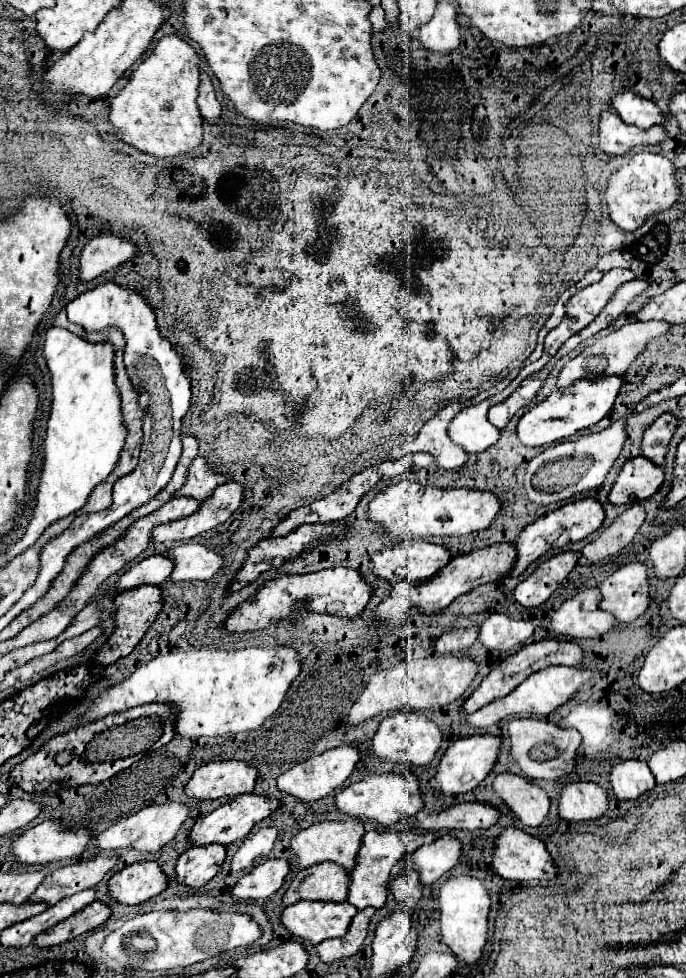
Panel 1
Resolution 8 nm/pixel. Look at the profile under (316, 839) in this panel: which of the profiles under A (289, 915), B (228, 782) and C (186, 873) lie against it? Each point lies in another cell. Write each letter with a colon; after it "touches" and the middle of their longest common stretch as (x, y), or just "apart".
A: apart
B: apart
C: apart

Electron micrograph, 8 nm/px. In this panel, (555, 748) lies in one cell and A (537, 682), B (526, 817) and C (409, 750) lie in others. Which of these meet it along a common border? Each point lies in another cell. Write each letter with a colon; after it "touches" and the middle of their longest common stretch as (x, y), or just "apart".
A: touches (528, 716)
B: touches (525, 776)
C: apart

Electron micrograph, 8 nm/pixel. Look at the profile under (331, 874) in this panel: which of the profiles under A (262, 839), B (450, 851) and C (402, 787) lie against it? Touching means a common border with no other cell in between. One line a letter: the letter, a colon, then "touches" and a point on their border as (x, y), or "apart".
A: apart
B: apart
C: apart

